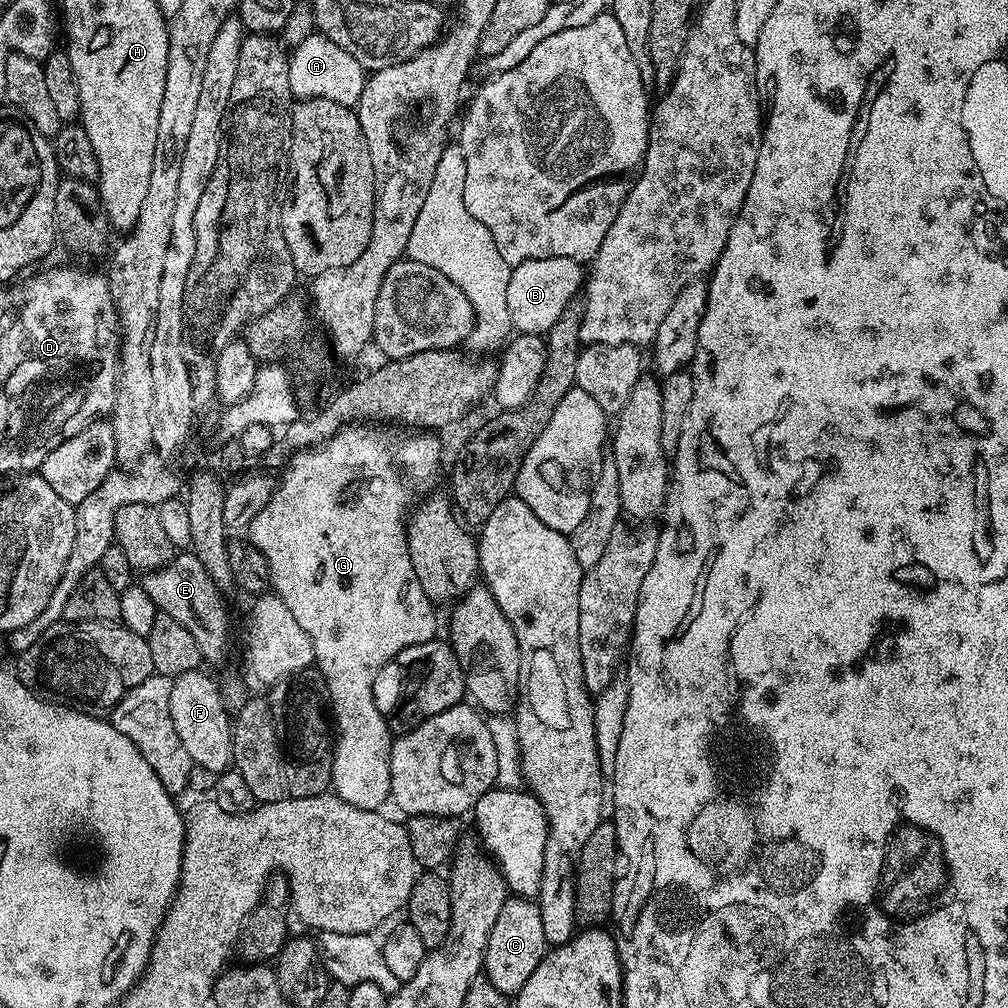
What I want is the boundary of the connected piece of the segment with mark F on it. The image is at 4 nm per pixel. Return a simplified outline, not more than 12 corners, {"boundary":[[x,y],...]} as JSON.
{"boundary":[[204,670],[172,680],[174,730],[193,765],[229,771],[233,723]]}

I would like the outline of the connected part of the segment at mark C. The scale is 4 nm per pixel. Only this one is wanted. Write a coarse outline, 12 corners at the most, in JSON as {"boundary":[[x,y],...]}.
{"boundary":[[505,899],[483,975],[512,998],[549,951],[539,903]]}

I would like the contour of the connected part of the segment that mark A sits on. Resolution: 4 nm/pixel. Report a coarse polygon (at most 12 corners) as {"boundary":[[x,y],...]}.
{"boundary":[[321,34],[291,49],[296,100],[360,103],[366,70]]}

